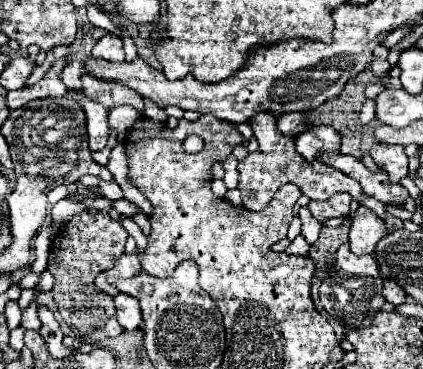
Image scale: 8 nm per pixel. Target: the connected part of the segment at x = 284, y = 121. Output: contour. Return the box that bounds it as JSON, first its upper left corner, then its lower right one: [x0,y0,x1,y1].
[277,112,309,136]

